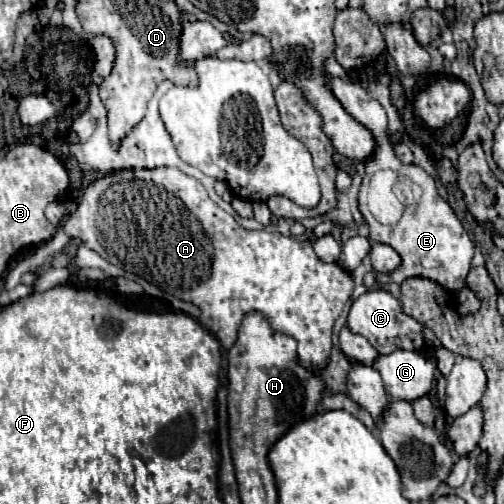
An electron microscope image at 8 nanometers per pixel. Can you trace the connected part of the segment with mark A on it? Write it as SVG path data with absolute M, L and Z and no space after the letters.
M122 169L90 183L78 209L66 219L64 231L90 245L112 265L134 273L162 291L200 307L200 323L216 335L224 349L230 349L238 337L242 319L250 313L262 313L274 331L298 341L296 361L320 375L328 365L332 351L332 327L340 317L348 297L354 291L354 277L338 263L324 263L316 257L310 239L294 239L264 229L250 231L236 223L232 215L220 209L206 193L200 181L184 175L180 169Z

